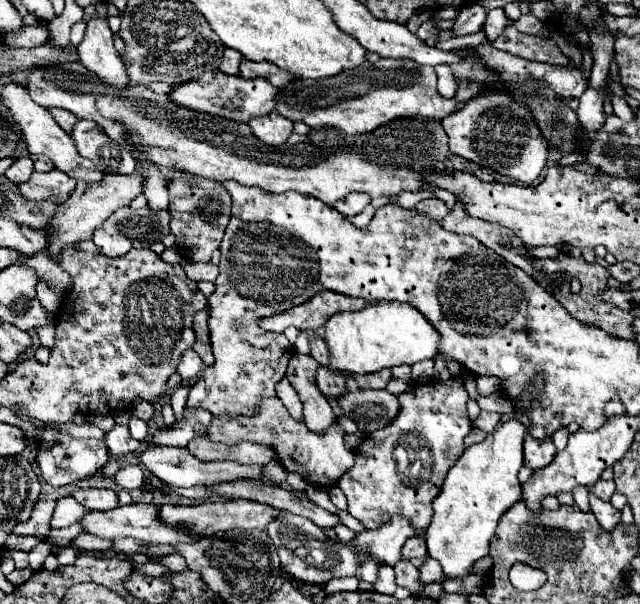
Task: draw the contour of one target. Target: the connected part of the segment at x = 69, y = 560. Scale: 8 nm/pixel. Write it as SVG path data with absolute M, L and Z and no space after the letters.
M62 547L54 555L56 555L56 559L58 559L60 565L72 565L74 559L76 559L76 551L72 547Z

